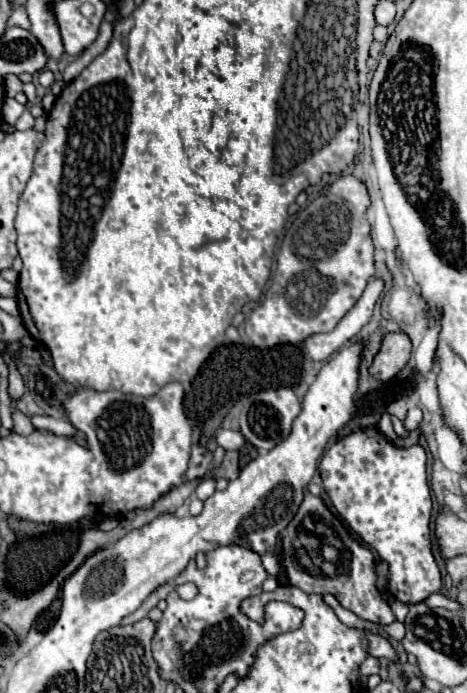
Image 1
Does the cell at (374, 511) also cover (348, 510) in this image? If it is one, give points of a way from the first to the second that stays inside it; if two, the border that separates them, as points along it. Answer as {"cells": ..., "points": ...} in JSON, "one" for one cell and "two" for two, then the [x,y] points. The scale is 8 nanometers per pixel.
{"cells":"one","points":[[361,510]]}

